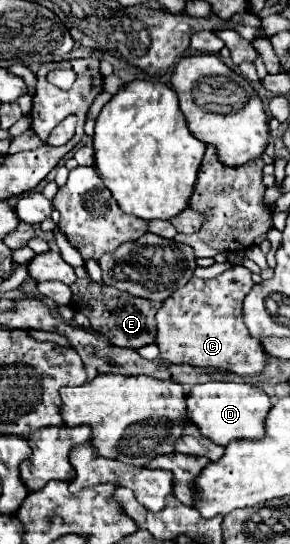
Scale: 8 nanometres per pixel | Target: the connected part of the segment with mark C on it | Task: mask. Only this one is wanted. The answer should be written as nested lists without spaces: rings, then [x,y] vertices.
[[[235,265],[207,281],[193,277],[185,287],[171,293],[171,297],[163,301],[161,309],[155,315],[155,319],[157,319],[155,343],[161,351],[161,359],[167,363],[187,363],[193,367],[221,369],[221,371],[231,371],[231,373],[247,375],[247,377],[261,373],[263,367],[267,365],[267,353],[263,351],[261,341],[253,339],[249,335],[245,321],[243,321],[243,297],[251,291],[251,287],[253,287],[251,271],[243,265]]]

